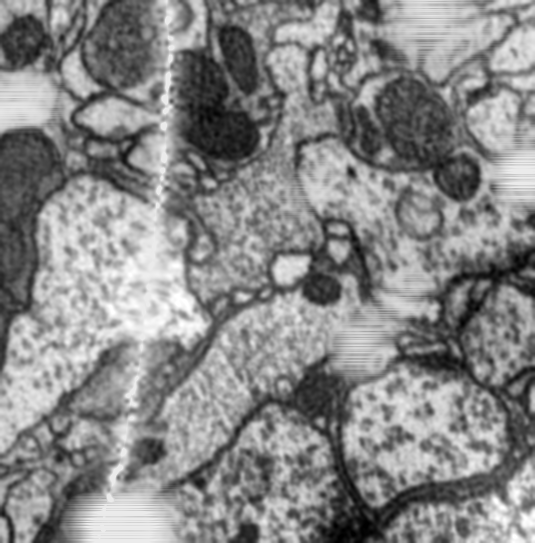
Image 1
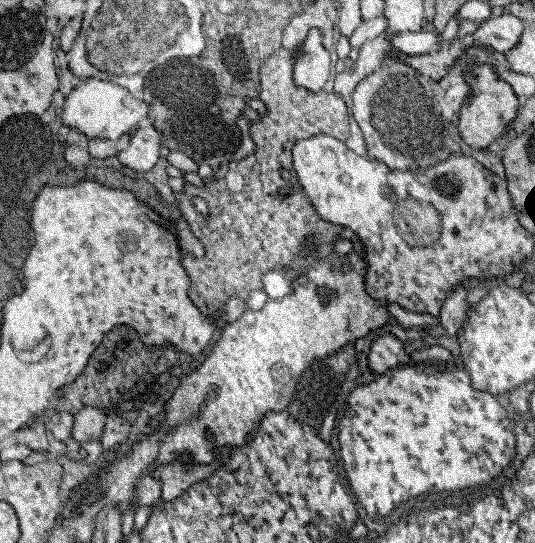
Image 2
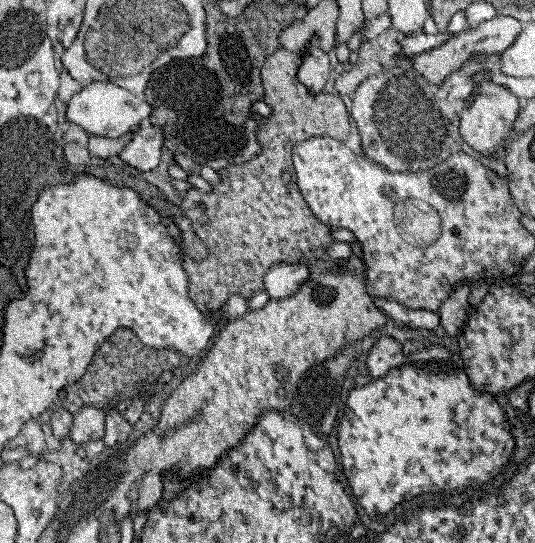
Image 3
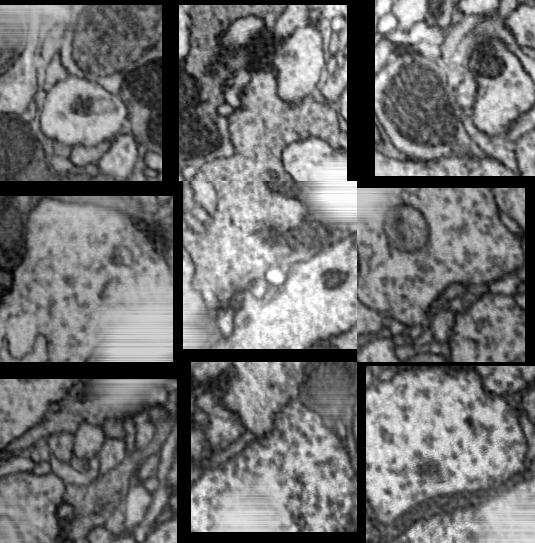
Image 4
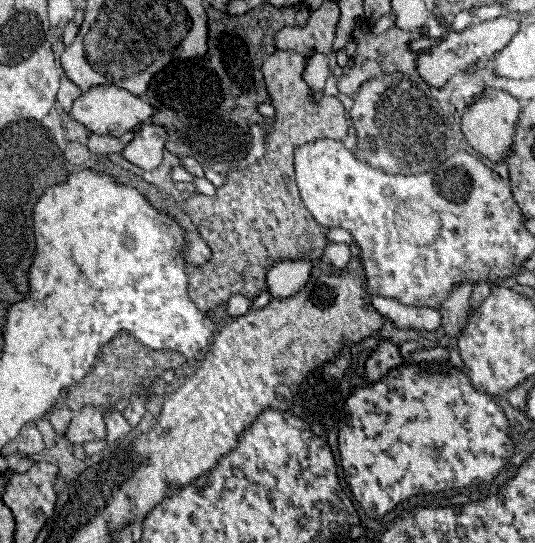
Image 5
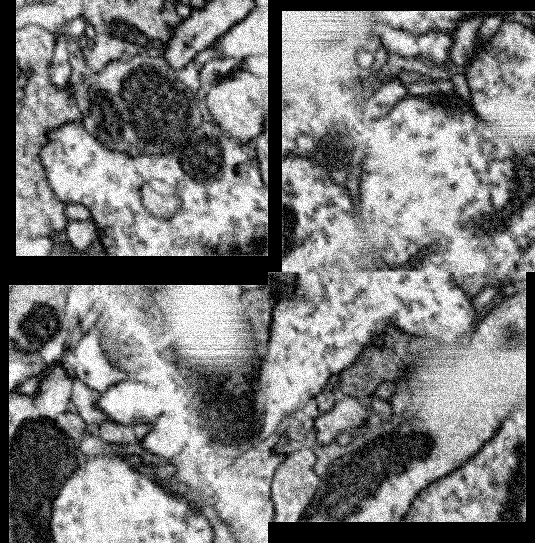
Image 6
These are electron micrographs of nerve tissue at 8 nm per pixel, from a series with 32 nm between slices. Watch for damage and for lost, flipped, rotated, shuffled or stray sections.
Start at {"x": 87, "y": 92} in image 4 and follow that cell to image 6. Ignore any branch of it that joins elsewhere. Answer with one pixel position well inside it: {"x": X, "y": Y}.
{"x": 129, "y": 403}

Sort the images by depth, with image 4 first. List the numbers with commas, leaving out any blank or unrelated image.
4, 2, 3, 5, 1, 6

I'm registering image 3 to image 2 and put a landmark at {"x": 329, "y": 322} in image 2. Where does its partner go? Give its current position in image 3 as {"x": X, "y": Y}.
{"x": 329, "y": 322}

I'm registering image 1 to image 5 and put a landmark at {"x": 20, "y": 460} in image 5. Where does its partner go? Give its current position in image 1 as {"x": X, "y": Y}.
{"x": 19, "y": 467}

